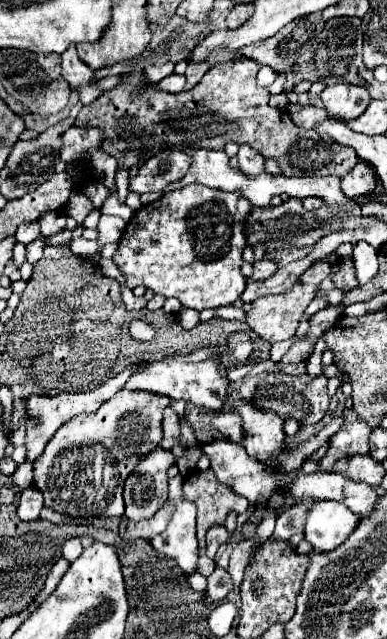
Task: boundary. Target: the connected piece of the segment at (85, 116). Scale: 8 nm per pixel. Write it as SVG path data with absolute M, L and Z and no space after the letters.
M252 59L212 65L194 89L178 95L158 91L156 85L144 87L144 73L132 71L124 75L118 87L82 107L76 125L104 129L106 137L100 147L114 155L120 167L134 167L156 141L168 141L178 149L222 149L228 141L236 141L276 159L282 175L348 175L360 161L356 151L340 143L322 141L316 131L296 127L286 111L270 107L268 91L256 85L258 71L260 65Z

